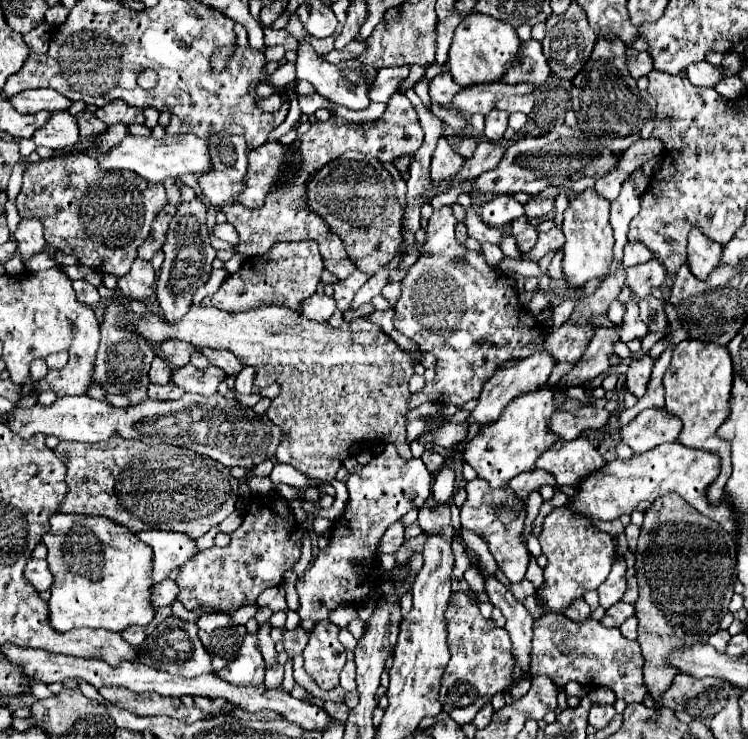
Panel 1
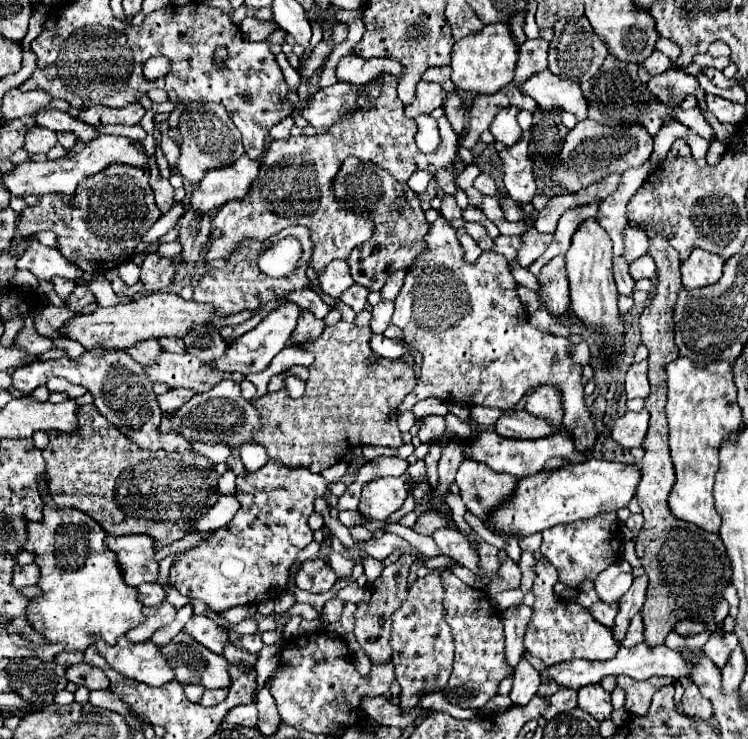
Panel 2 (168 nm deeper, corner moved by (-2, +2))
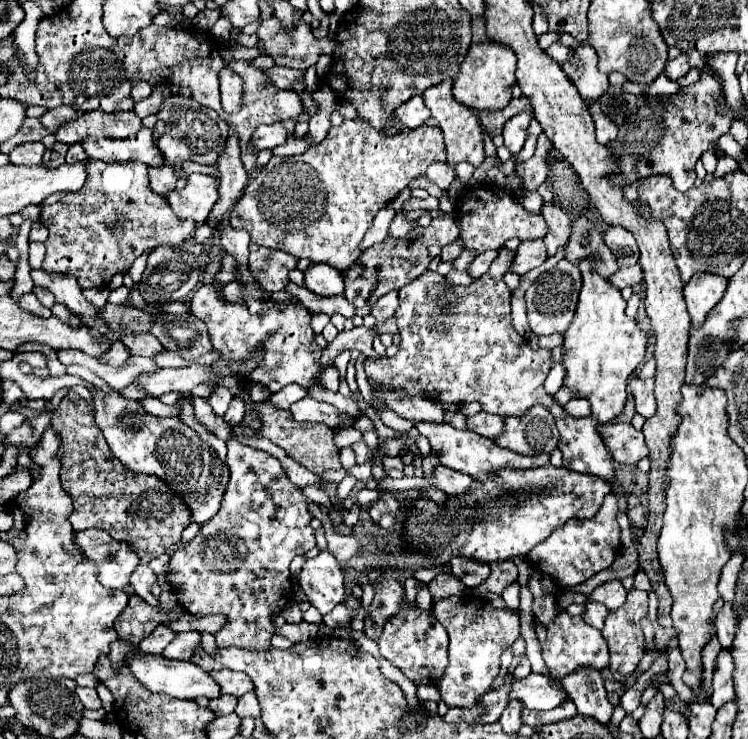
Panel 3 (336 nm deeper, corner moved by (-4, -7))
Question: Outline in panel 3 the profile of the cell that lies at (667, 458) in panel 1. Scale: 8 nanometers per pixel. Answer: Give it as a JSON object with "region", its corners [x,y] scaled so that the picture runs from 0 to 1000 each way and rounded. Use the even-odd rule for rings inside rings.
{"region":[[[709,633],[709,636],[666,636],[655,644],[655,652],[631,652],[623,668],[596,671],[596,679],[586,682],[575,674],[556,674],[548,679],[537,704],[537,742],[553,744],[564,752],[575,752],[578,766],[599,766],[607,752],[618,752],[634,760],[671,760],[690,752],[703,752],[717,736],[727,733],[735,720],[751,712],[762,701],[791,701],[818,658],[799,644],[773,641],[759,633]]]}

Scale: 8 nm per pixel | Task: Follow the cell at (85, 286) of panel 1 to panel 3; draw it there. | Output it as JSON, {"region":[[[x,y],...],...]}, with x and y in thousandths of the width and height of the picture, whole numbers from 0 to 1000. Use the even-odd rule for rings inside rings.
{"region":[[[72,411],[70,414],[70,425],[80,433],[80,436],[88,436],[91,441],[107,441],[107,433],[104,433],[104,428],[99,428],[94,419],[88,419],[88,414],[83,414],[83,411]]]}

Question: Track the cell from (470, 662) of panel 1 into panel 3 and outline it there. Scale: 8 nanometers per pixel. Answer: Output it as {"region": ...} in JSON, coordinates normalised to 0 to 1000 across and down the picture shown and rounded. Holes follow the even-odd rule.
{"region":[[[602,806],[596,812],[586,812],[578,820],[580,834],[594,844],[602,861],[599,877],[599,901],[586,920],[586,934],[596,955],[618,955],[631,958],[636,945],[655,934],[655,926],[668,909],[668,888],[679,880],[687,866],[695,861],[695,836],[693,825],[660,823],[655,815],[644,815],[639,809],[626,812],[620,806]]]}

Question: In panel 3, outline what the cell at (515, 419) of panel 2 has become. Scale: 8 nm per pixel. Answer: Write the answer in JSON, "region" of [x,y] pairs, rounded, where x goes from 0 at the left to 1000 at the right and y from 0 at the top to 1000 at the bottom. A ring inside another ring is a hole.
{"region":[[[639,558],[636,563],[626,563],[623,566],[623,576],[626,582],[650,590],[650,593],[663,593],[666,587],[671,587],[674,571],[668,563],[660,560],[650,560],[650,558]]]}

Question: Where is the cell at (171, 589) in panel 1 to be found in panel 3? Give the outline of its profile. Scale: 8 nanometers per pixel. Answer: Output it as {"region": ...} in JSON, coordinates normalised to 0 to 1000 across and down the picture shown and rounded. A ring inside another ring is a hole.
{"region":[[[174,806],[168,825],[163,825],[163,831],[158,834],[155,855],[160,866],[187,871],[214,844],[214,839],[223,836],[223,832],[209,828],[201,817],[195,817],[187,806]]]}

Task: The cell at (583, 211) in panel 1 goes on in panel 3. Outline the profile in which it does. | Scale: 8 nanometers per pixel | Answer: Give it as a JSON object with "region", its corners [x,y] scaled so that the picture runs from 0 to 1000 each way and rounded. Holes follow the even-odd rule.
{"region":[[[789,352],[775,355],[773,357],[778,376],[781,376],[781,387],[775,392],[775,403],[773,403],[773,417],[770,425],[759,441],[759,447],[751,452],[754,455],[754,482],[751,482],[751,495],[757,498],[757,509],[751,514],[754,525],[762,525],[770,539],[783,539],[789,544],[789,563],[799,566],[805,574],[816,571],[821,566],[826,566],[834,555],[837,547],[837,520],[842,506],[853,498],[853,493],[861,487],[864,482],[864,468],[866,468],[866,452],[861,447],[853,444],[850,433],[840,433],[834,417],[837,417],[837,406],[829,401],[829,392],[818,390],[813,384],[810,376],[799,373],[791,368],[789,363]]]}

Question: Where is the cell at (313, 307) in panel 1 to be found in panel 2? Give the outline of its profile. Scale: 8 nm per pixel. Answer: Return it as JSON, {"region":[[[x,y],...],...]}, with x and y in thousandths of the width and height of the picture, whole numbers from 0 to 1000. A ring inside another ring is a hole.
{"region":[[[382,407],[377,410],[374,415],[369,415],[366,421],[361,421],[337,448],[321,453],[302,475],[302,480],[291,488],[286,488],[286,494],[291,499],[297,499],[299,505],[324,505],[324,507],[334,507],[334,505],[345,505],[345,502],[353,502],[361,488],[385,467],[382,461],[388,459],[390,448],[396,445],[396,434],[401,432],[401,426],[406,424],[406,418],[390,407]]]}

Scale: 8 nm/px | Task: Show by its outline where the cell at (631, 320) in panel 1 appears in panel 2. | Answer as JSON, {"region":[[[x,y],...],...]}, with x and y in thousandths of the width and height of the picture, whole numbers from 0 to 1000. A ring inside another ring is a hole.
{"region":[[[821,348],[821,380],[826,386],[829,399],[840,399],[840,402],[848,399],[850,380],[842,375],[840,356],[834,353],[834,348]]]}

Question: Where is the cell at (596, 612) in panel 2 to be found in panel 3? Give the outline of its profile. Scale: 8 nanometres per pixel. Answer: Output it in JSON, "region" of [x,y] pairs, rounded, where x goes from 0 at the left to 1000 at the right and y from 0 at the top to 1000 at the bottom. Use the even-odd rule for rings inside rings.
{"region":[[[786,812],[781,820],[783,820],[783,825],[778,831],[781,842],[789,844],[789,847],[794,847],[794,850],[799,850],[799,853],[805,853],[807,839],[810,839],[810,831],[813,831],[810,820],[805,820],[799,815],[791,815],[791,812]]]}

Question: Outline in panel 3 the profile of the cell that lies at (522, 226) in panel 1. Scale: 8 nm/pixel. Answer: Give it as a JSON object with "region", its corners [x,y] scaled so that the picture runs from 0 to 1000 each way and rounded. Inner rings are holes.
{"region":[[[652,338],[652,341],[642,344],[642,346],[636,346],[636,349],[628,355],[628,363],[626,363],[628,376],[631,376],[631,379],[639,379],[644,371],[650,371],[650,368],[652,368],[652,360],[658,357],[658,352],[660,352],[663,346],[666,346],[666,341],[660,341],[660,338]]]}

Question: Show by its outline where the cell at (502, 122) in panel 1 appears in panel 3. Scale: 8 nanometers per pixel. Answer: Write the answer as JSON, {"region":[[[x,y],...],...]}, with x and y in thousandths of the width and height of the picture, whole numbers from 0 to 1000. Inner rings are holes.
{"region":[[[698,152],[698,154],[690,154],[687,160],[682,160],[682,162],[676,165],[671,184],[674,184],[674,198],[676,198],[684,208],[690,208],[690,206],[698,203],[701,189],[703,189],[703,176],[706,176],[706,171],[709,171],[709,162],[711,162],[711,154]]]}

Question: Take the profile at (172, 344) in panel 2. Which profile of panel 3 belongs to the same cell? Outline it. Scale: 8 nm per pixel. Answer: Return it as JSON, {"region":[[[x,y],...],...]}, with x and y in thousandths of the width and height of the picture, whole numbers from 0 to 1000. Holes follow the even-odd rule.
{"region":[[[168,452],[168,457],[163,460],[163,465],[176,476],[176,479],[187,479],[187,482],[209,482],[211,476],[219,476],[222,471],[211,463],[211,457],[206,457],[203,452]]]}

